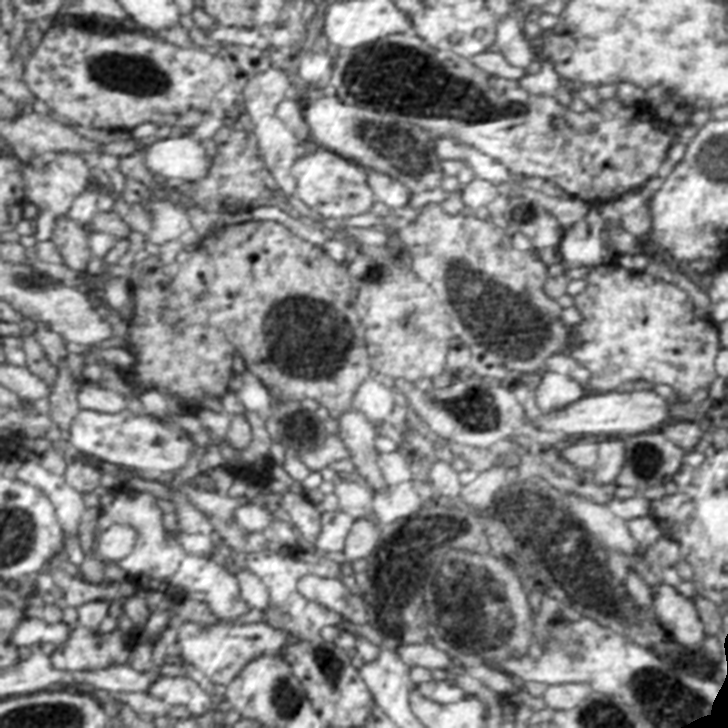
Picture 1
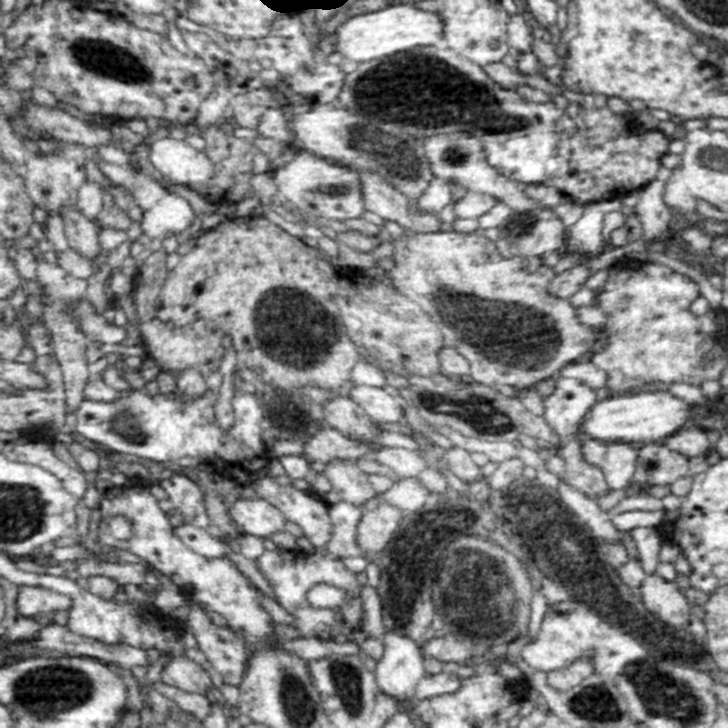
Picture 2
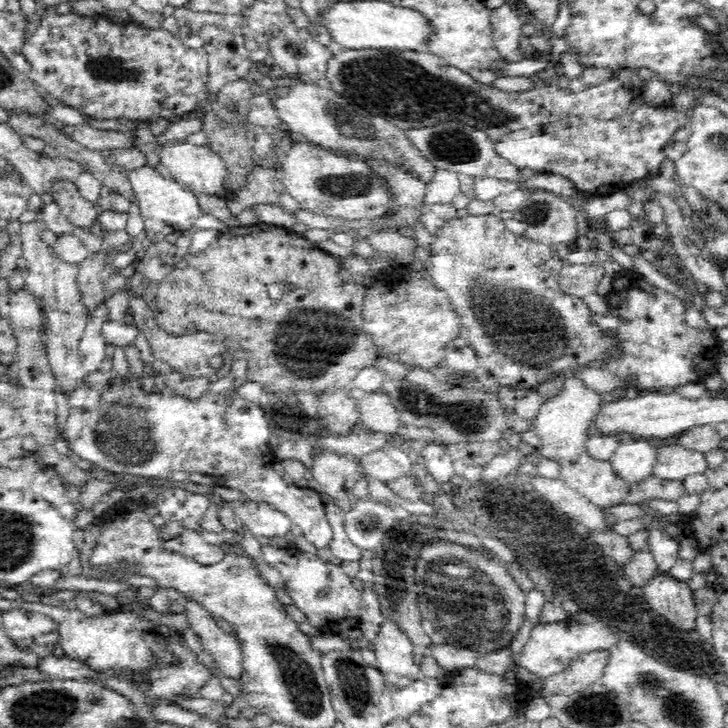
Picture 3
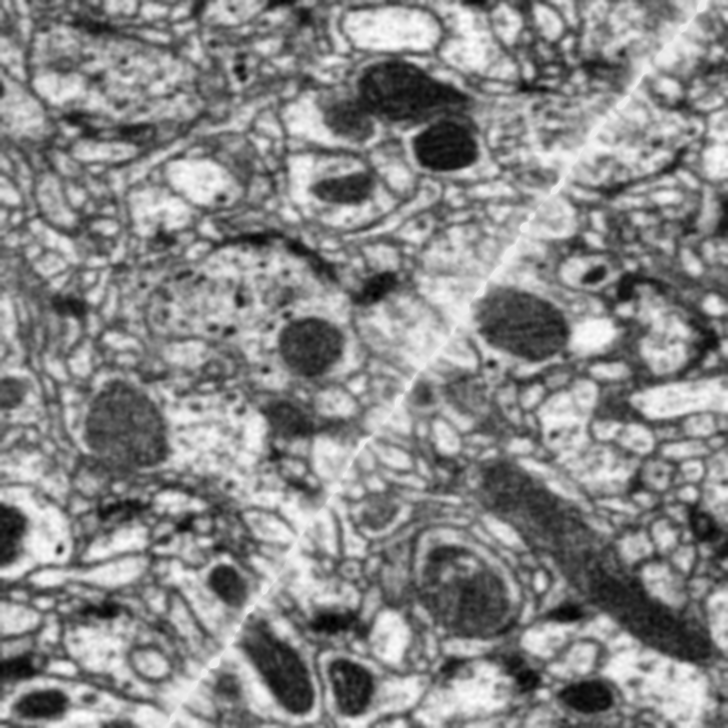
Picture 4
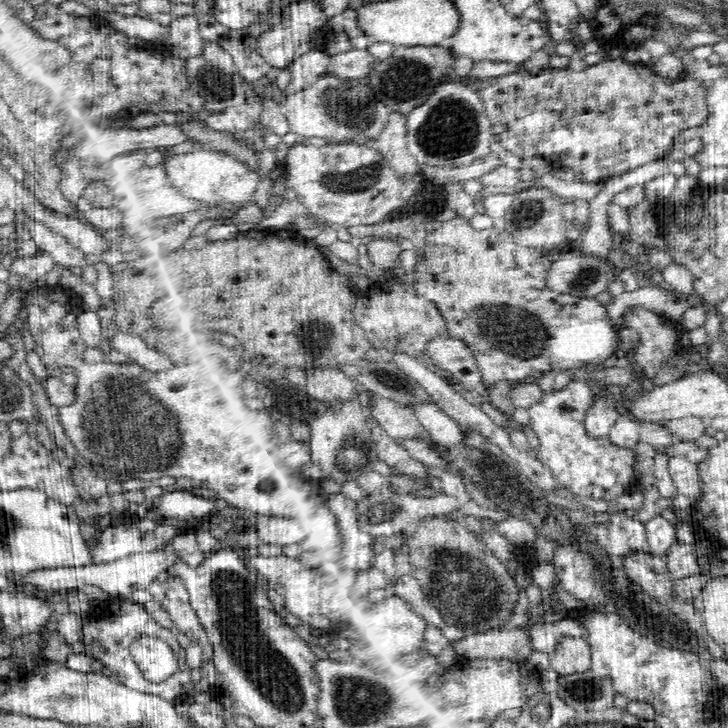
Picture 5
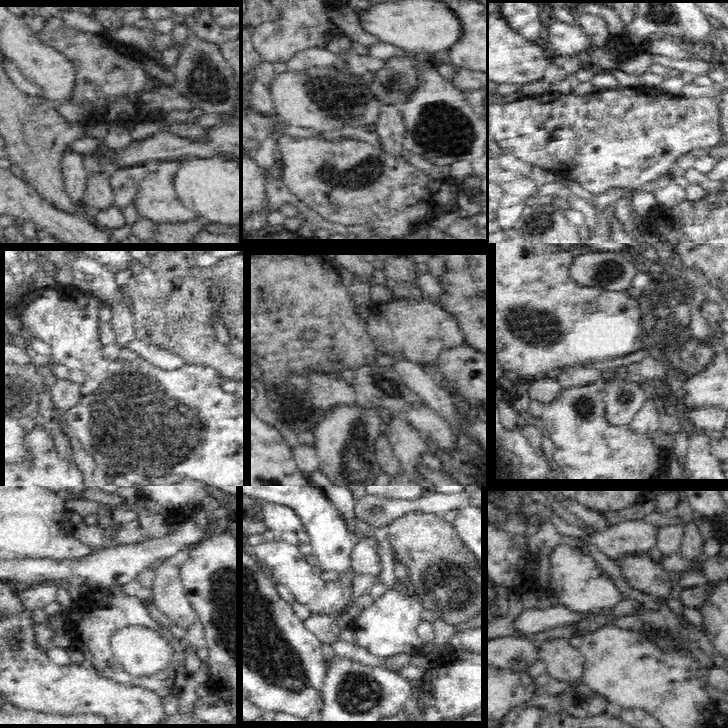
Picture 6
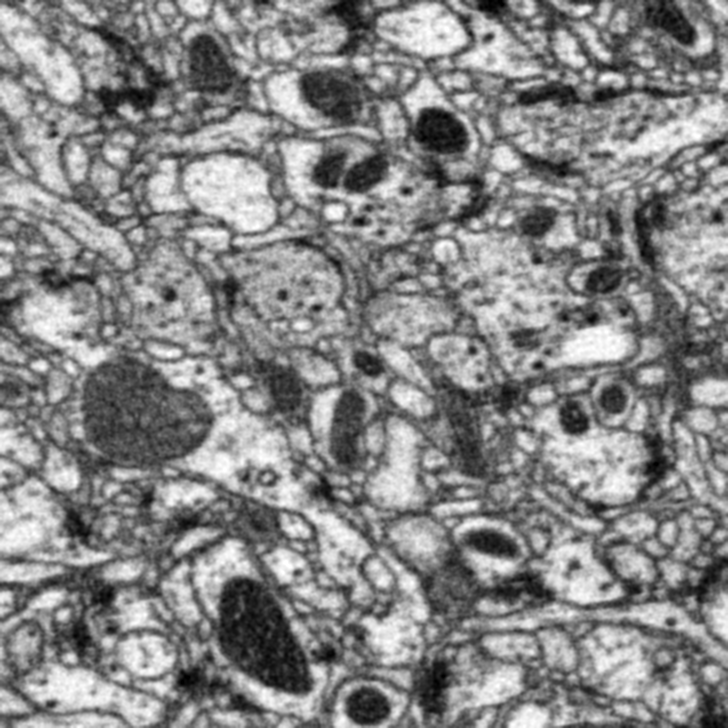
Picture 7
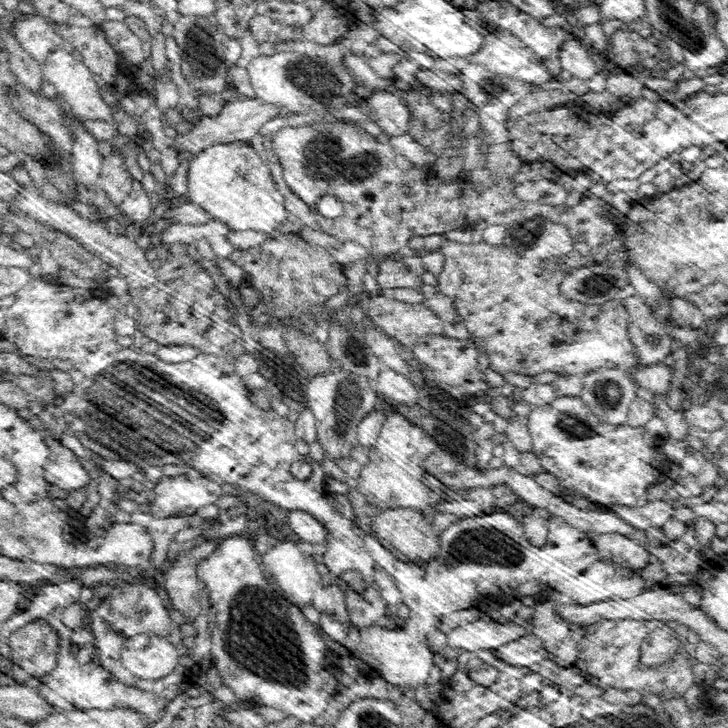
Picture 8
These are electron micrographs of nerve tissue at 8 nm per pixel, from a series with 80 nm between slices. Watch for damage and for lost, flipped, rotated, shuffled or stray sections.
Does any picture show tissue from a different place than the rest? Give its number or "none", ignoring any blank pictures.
none

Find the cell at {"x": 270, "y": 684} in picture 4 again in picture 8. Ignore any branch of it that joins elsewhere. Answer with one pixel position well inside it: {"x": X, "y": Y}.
{"x": 265, "y": 649}

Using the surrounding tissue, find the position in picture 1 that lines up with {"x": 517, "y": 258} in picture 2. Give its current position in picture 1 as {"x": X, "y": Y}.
{"x": 523, "y": 249}

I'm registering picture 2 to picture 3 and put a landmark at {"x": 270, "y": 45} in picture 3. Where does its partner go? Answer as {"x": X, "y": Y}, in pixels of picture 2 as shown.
{"x": 283, "y": 68}

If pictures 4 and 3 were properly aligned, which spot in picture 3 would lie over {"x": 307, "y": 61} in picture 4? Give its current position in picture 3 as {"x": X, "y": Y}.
{"x": 294, "y": 50}

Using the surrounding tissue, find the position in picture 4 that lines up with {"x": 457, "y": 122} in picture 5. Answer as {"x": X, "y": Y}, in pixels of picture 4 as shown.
{"x": 450, "y": 136}

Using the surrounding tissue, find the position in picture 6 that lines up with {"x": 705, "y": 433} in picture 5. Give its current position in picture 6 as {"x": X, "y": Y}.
{"x": 727, "y": 427}

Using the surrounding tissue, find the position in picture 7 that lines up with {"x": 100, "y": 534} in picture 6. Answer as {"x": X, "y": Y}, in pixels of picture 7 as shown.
{"x": 107, "y": 538}

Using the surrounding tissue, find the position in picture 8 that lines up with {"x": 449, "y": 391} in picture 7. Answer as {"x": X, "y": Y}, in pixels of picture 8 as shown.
{"x": 438, "y": 392}

